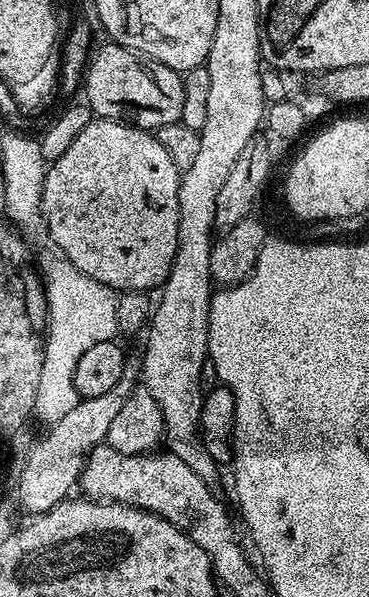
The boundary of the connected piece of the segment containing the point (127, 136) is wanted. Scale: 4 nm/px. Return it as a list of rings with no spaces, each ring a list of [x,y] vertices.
[[[98,119],[46,171],[42,210],[54,245],[84,275],[115,291],[145,293],[166,281],[178,246],[180,174],[153,132]]]

